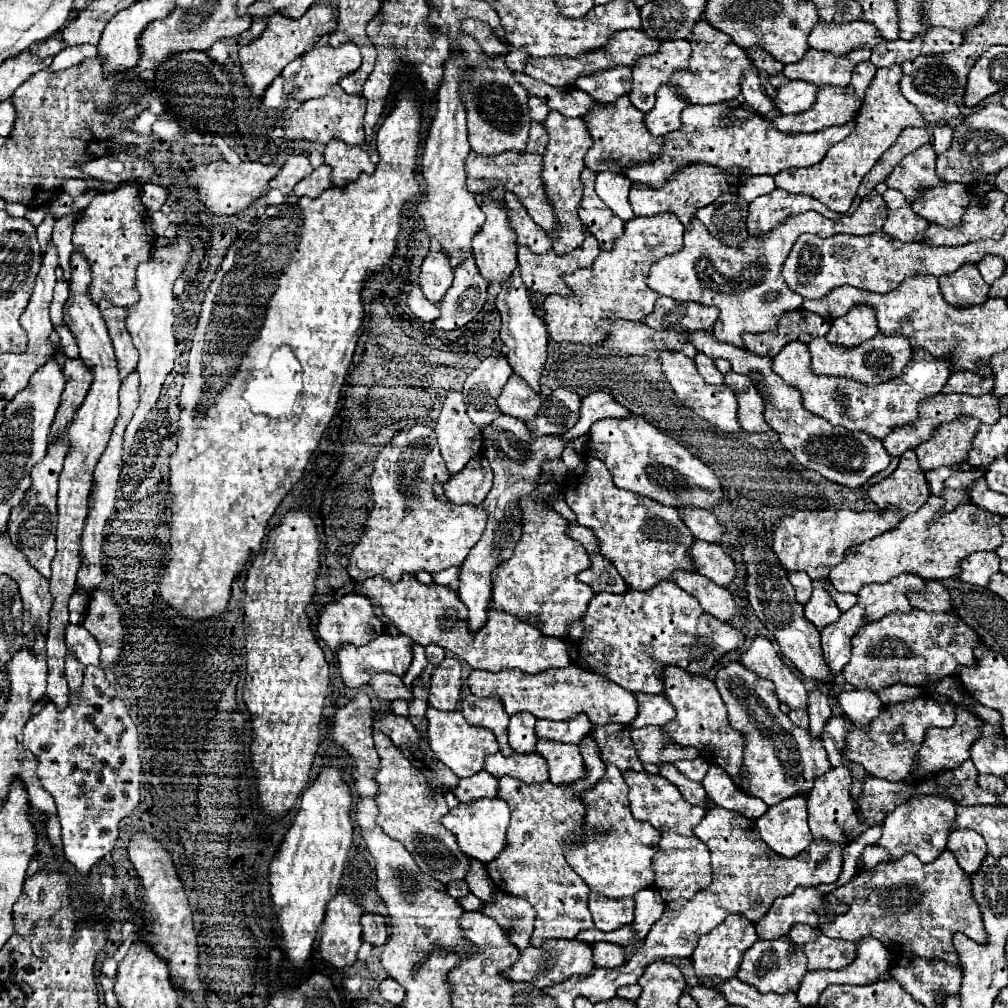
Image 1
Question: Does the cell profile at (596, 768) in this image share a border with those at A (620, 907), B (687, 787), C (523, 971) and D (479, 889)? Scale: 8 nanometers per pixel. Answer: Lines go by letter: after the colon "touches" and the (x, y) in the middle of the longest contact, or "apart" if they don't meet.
A: touches (589, 910)
B: apart
C: touches (552, 940)
D: touches (491, 878)

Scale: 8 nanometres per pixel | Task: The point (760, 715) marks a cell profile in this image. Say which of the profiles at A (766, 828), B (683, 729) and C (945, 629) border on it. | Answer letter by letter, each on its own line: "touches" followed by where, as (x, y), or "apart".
A: touches (787, 797)
B: touches (735, 729)
C: apart

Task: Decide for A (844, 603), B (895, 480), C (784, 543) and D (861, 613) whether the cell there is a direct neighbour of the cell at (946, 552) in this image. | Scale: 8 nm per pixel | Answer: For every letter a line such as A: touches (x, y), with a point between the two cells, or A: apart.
A: touches (842, 591)
B: touches (919, 507)
C: touches (861, 543)
D: touches (891, 579)

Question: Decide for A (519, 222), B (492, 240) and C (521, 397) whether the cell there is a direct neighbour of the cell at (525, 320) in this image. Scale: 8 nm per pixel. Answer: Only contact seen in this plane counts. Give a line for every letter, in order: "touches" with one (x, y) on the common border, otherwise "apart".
A: apart
B: touches (510, 275)
C: touches (526, 382)

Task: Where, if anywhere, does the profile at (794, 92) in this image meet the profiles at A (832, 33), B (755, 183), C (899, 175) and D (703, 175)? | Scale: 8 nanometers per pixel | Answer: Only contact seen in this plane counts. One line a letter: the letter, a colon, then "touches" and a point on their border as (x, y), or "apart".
A: apart
B: apart
C: apart
D: apart

